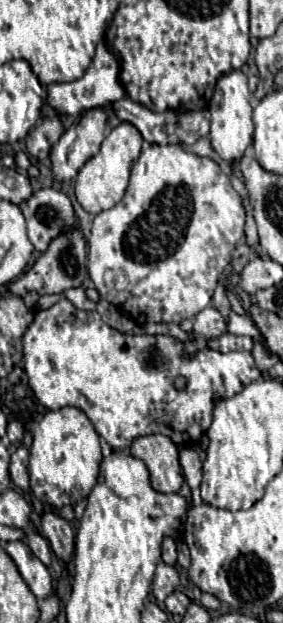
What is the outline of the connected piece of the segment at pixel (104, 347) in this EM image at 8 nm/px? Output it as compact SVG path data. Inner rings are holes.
M58 301L56 305L52 305L50 309L46 311L38 311L36 317L34 317L34 323L30 325L30 329L26 331L24 339L22 339L22 345L24 345L24 369L28 373L28 383L36 395L36 399L48 407L48 409L62 409L66 405L72 405L72 407L78 407L82 409L88 419L92 421L94 429L98 431L100 437L106 439L106 443L114 449L114 451L128 451L130 449L130 443L136 439L136 437L144 437L144 435L152 435L152 433L160 433L160 435L166 435L170 437L178 449L184 449L184 447L194 447L202 435L208 431L210 423L212 423L212 409L214 409L214 399L226 399L226 397L234 397L236 393L240 393L246 385L250 385L252 381L256 381L262 373L256 369L256 363L254 363L254 357L250 351L232 351L232 353L220 353L220 351L212 351L210 347L206 347L206 343L214 337L220 337L222 333L226 333L226 319L224 315L216 309L216 307L206 307L202 309L196 319L194 319L194 329L192 329L194 337L188 339L188 341L180 341L180 339L174 339L174 337L168 337L168 335L126 335L126 333L120 333L116 329L112 329L110 325L106 325L102 321L102 317L96 313L96 311L80 311L76 309L70 301ZM178 377L184 377L186 385L182 389L176 389L174 387L174 381Z

